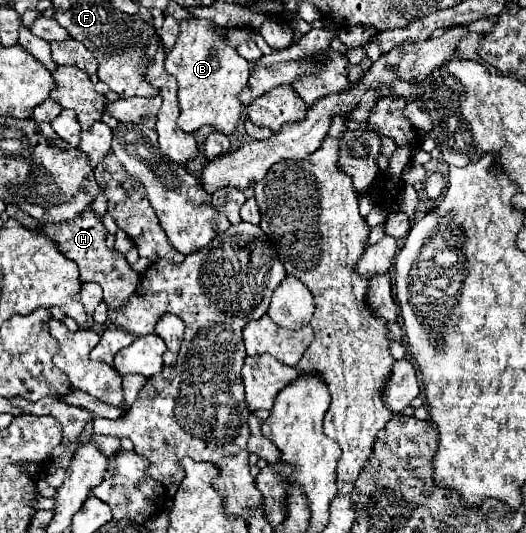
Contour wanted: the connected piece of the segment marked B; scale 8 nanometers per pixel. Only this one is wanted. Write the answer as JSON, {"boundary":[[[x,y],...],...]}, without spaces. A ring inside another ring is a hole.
{"boundary":[[[198,18],[180,22],[176,46],[166,54],[166,72],[178,82],[178,126],[184,132],[196,132],[202,126],[214,126],[222,134],[232,134],[236,130],[242,114],[238,92],[246,86],[250,62],[238,56],[236,48],[226,44],[216,24]]]}

